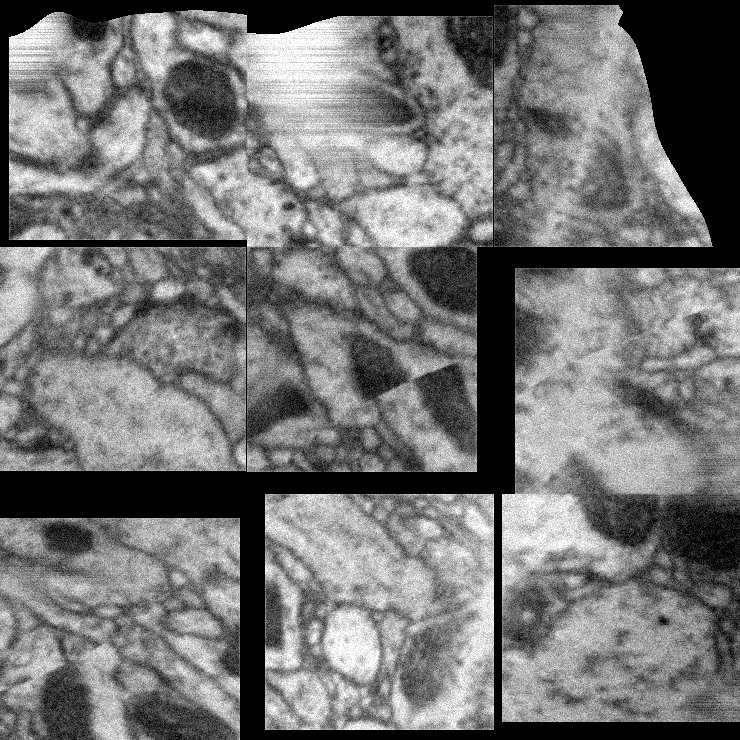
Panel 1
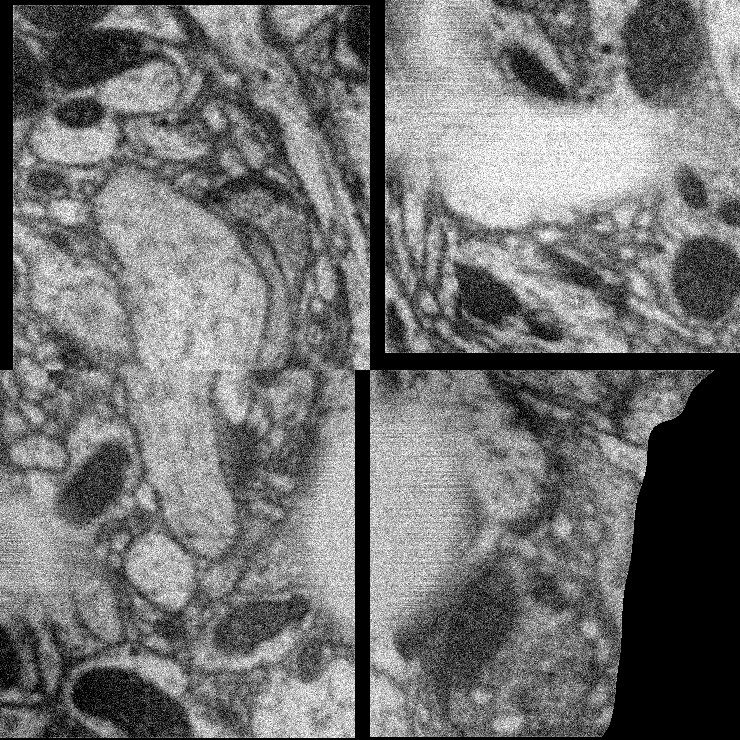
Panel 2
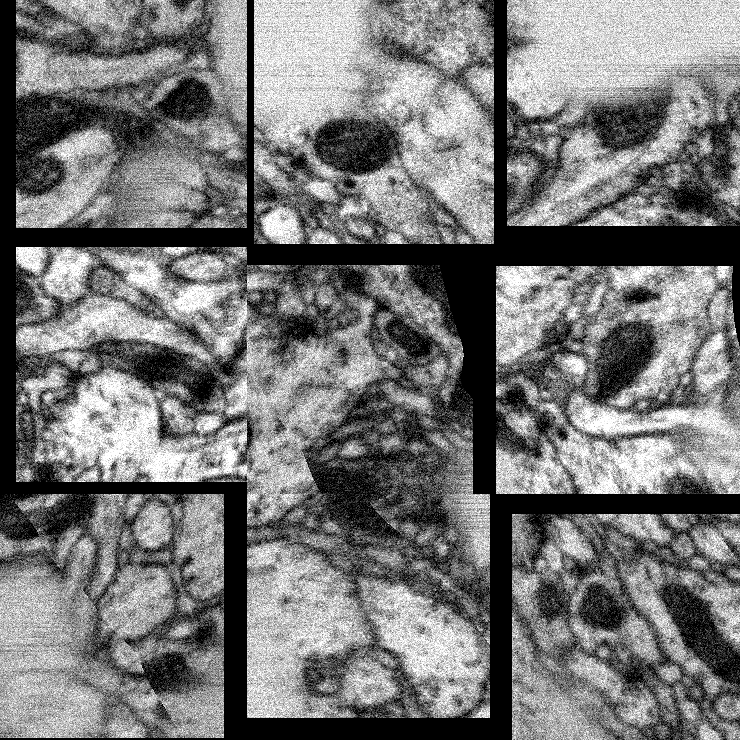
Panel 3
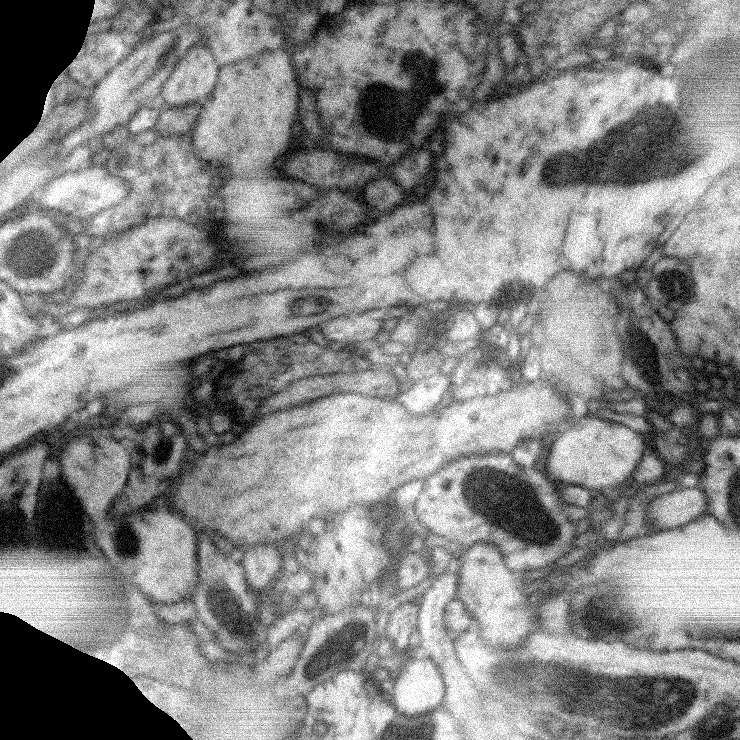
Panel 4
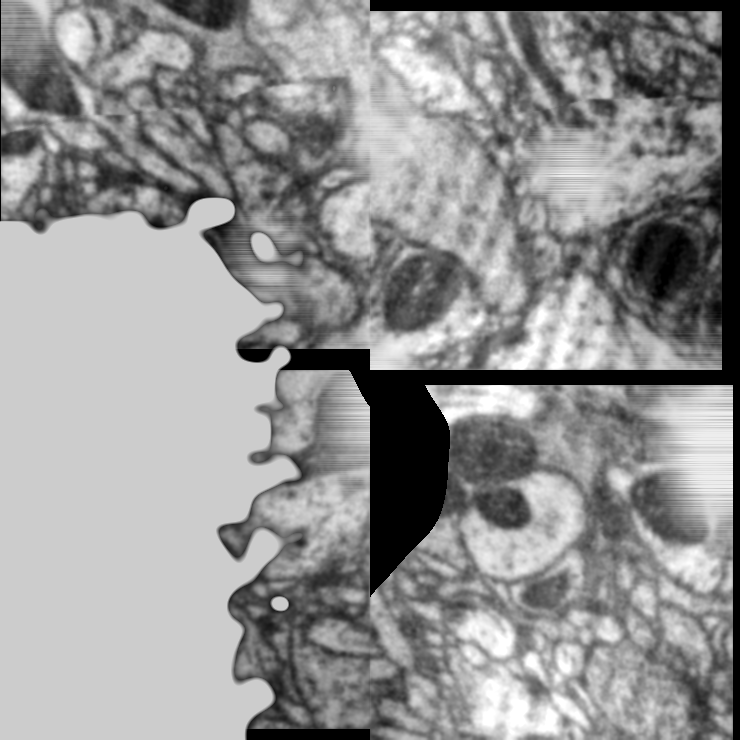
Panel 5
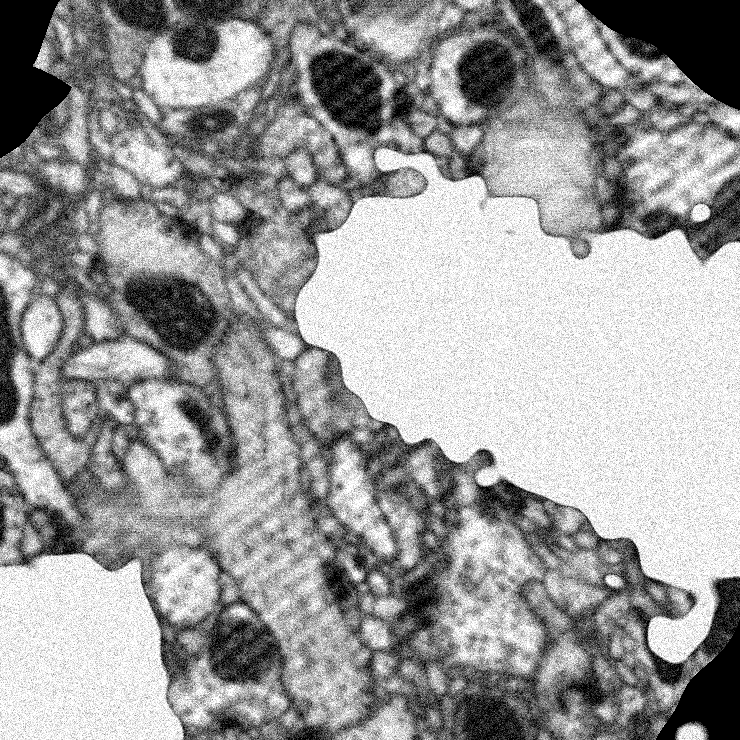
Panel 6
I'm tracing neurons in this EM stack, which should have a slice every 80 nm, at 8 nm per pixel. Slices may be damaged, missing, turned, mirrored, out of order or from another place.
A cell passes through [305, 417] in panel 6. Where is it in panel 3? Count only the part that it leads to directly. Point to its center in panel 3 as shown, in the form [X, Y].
[545, 606]

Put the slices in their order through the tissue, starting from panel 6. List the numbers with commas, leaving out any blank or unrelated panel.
6, 5, 3, 1, 2, 4

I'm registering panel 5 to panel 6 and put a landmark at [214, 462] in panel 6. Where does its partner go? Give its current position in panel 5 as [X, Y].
[347, 99]

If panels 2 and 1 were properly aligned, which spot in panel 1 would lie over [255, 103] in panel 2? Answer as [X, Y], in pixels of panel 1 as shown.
[139, 220]

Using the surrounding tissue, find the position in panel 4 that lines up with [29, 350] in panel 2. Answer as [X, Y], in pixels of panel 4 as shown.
[392, 610]

